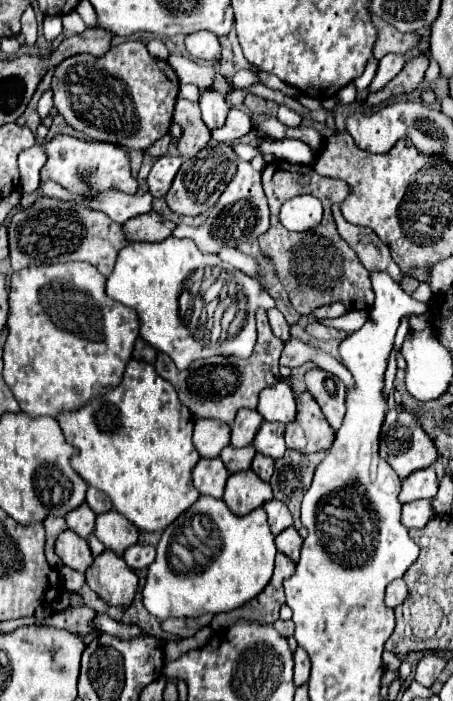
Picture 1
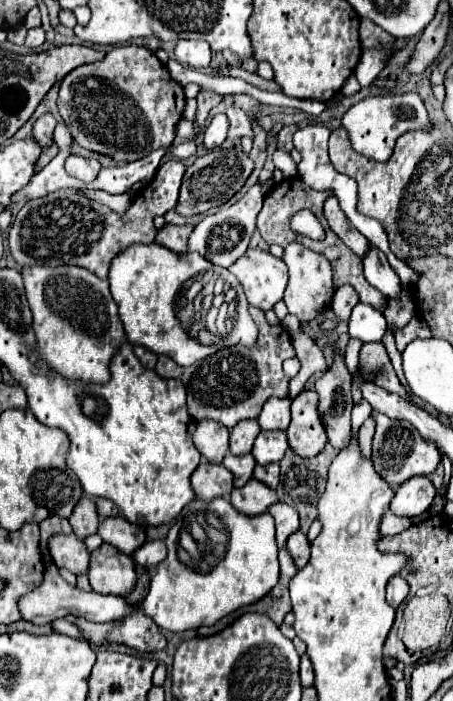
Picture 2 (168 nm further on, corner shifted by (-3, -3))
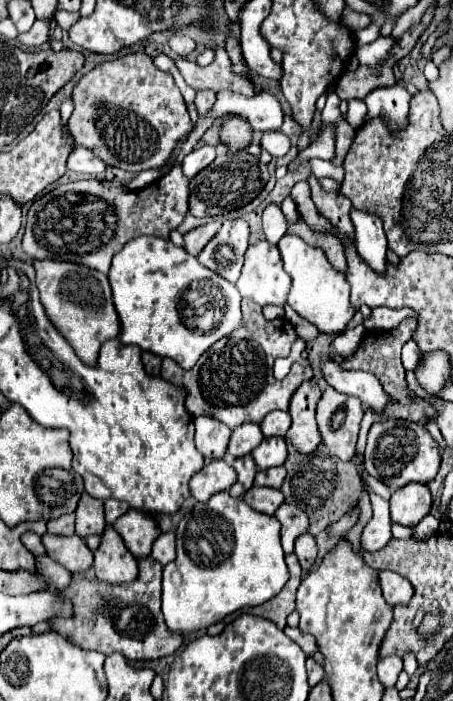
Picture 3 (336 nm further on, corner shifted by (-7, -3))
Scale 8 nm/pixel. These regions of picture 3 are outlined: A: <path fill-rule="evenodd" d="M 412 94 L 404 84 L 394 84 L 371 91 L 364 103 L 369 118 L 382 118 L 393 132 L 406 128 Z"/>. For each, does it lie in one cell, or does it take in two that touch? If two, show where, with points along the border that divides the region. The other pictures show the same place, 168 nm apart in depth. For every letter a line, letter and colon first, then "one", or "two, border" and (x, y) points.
A: one

